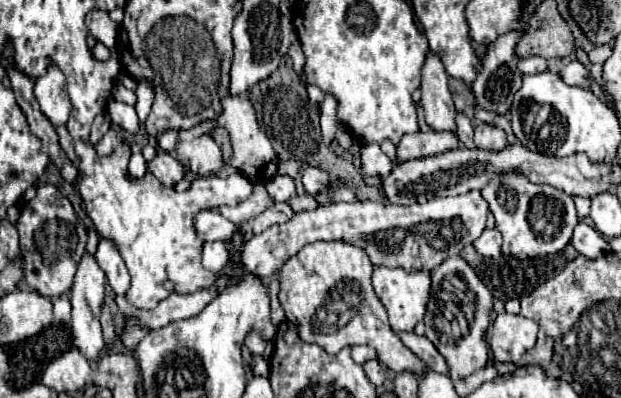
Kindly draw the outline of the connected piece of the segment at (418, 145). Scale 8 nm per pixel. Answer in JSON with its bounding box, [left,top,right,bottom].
[396,133,458,163]

